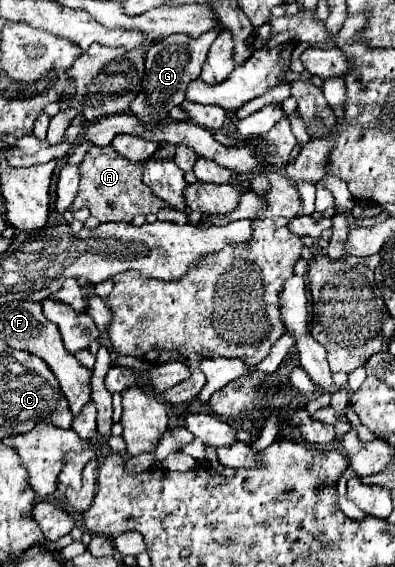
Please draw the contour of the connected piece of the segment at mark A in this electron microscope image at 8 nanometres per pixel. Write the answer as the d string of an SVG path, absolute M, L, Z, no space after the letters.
M111 145L91 147L91 151L81 161L79 193L69 209L77 211L85 207L101 223L119 223L119 221L131 223L135 215L149 215L169 207L165 201L159 201L147 185L143 185L141 171L143 171L143 163L131 163L131 161L127 163L123 157L115 153L115 149L111 149Z

